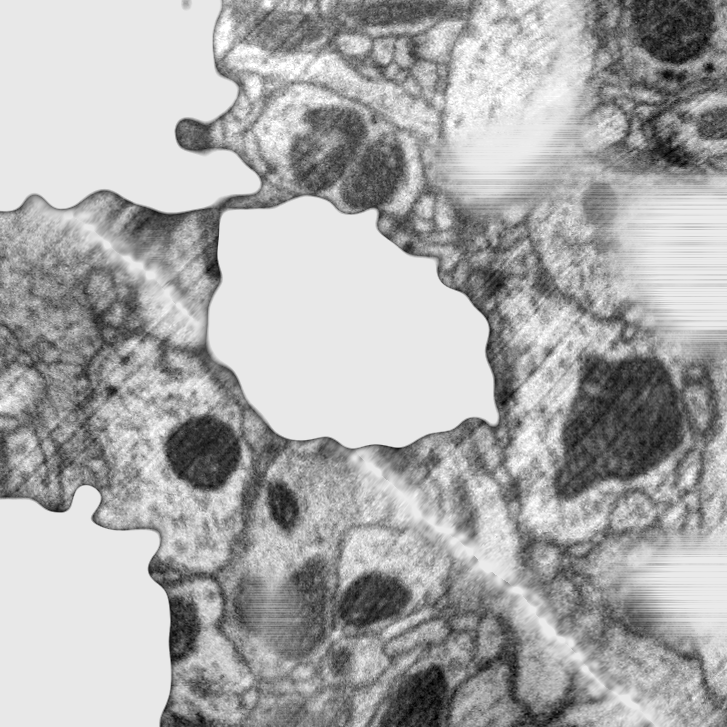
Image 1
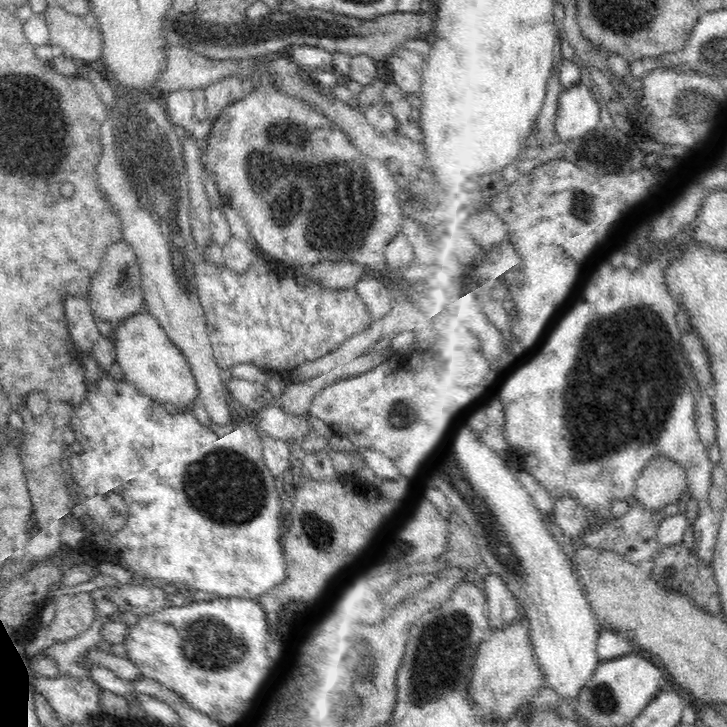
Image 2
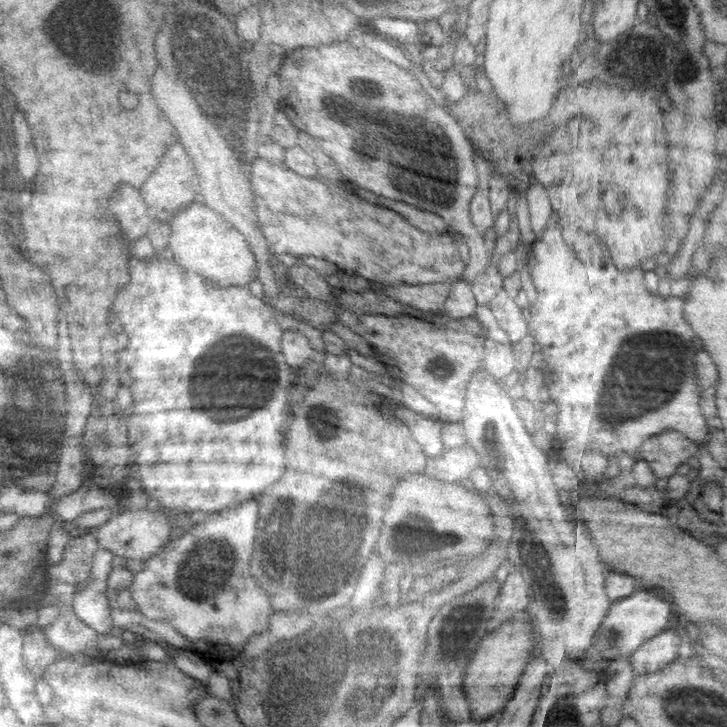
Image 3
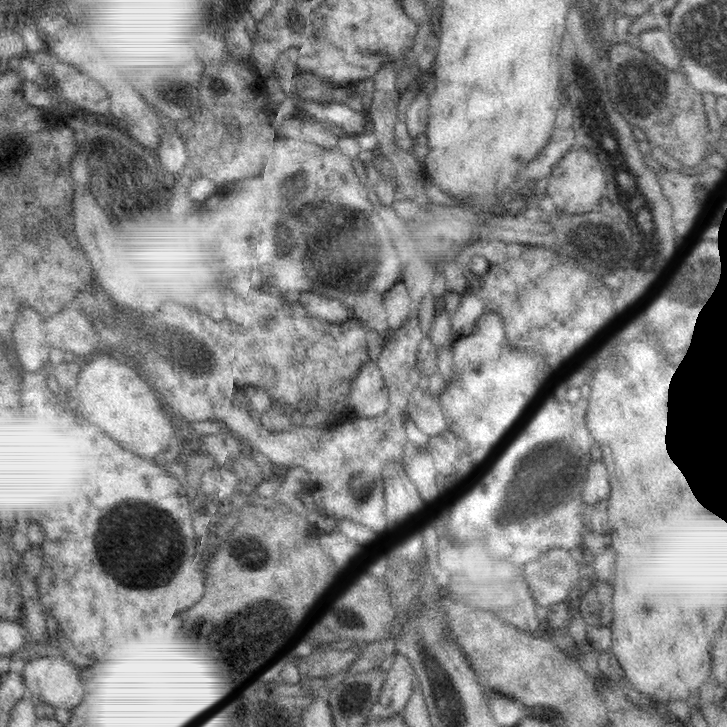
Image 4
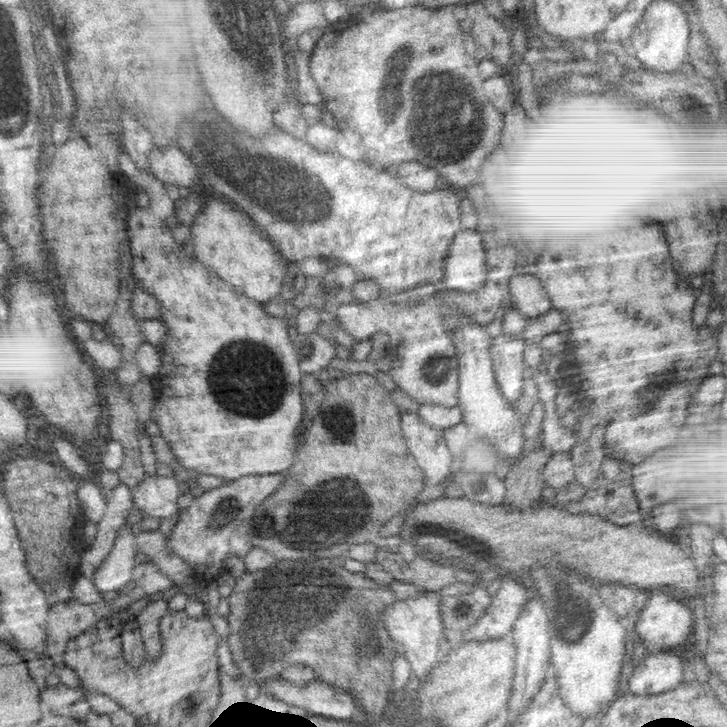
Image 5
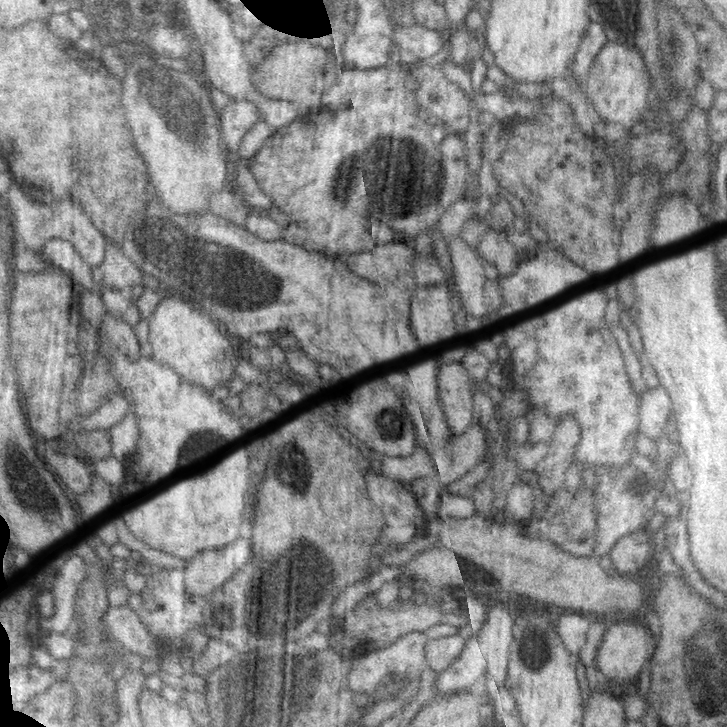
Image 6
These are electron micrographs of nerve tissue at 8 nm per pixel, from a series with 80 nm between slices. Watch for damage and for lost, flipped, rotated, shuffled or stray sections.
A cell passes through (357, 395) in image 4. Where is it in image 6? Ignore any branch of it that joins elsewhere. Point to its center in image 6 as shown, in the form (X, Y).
(434, 324)

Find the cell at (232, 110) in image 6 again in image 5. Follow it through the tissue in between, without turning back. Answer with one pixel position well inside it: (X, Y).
(305, 16)

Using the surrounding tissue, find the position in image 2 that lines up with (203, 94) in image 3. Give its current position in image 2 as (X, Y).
(138, 181)

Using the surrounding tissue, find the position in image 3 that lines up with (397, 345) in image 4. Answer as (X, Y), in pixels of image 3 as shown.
(486, 257)

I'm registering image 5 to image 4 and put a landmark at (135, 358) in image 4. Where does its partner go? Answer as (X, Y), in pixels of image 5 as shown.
(249, 203)

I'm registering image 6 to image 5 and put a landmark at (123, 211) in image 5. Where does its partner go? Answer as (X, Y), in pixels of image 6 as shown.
(85, 325)

